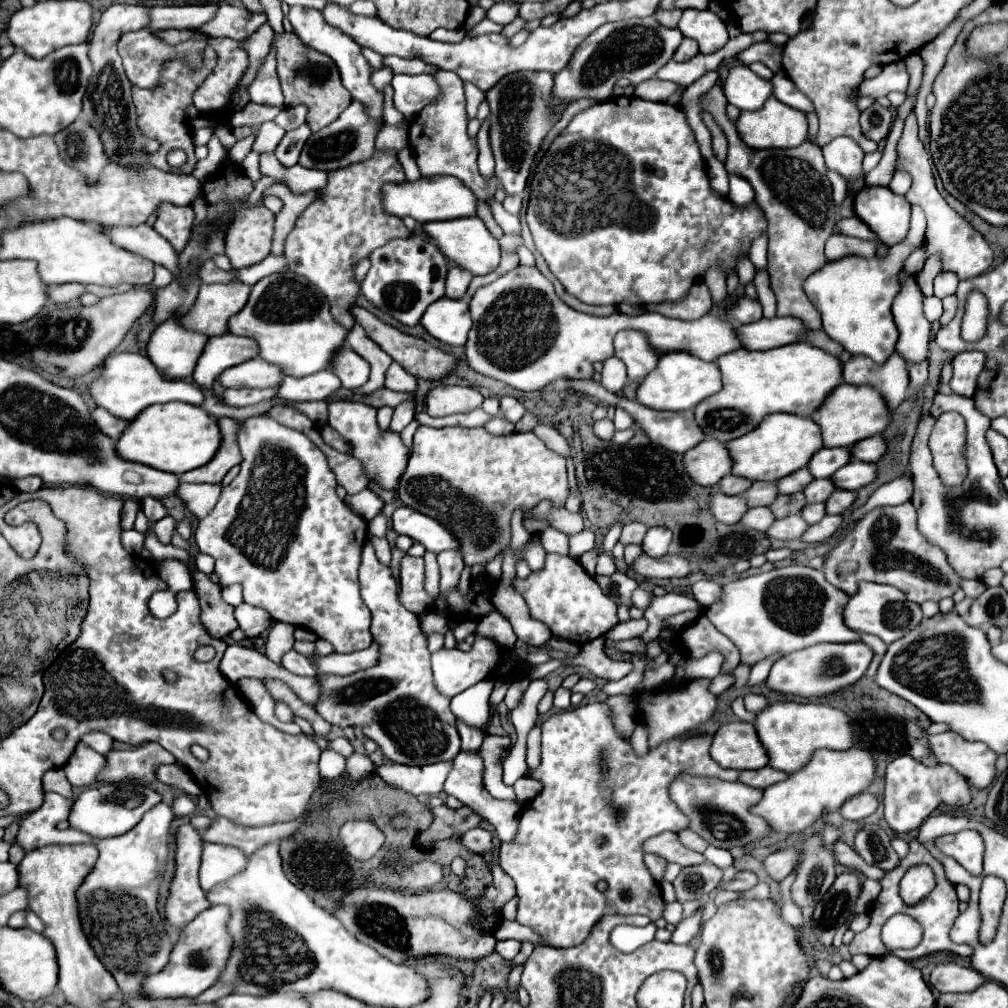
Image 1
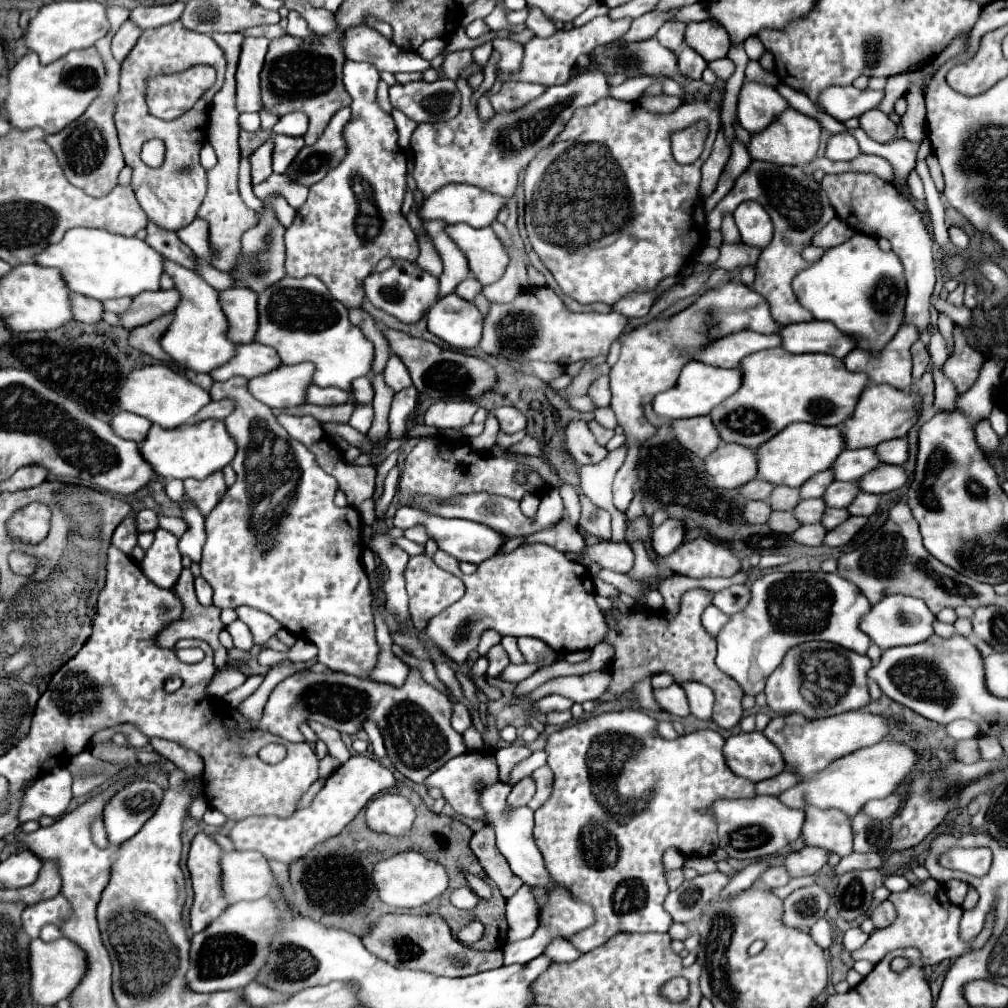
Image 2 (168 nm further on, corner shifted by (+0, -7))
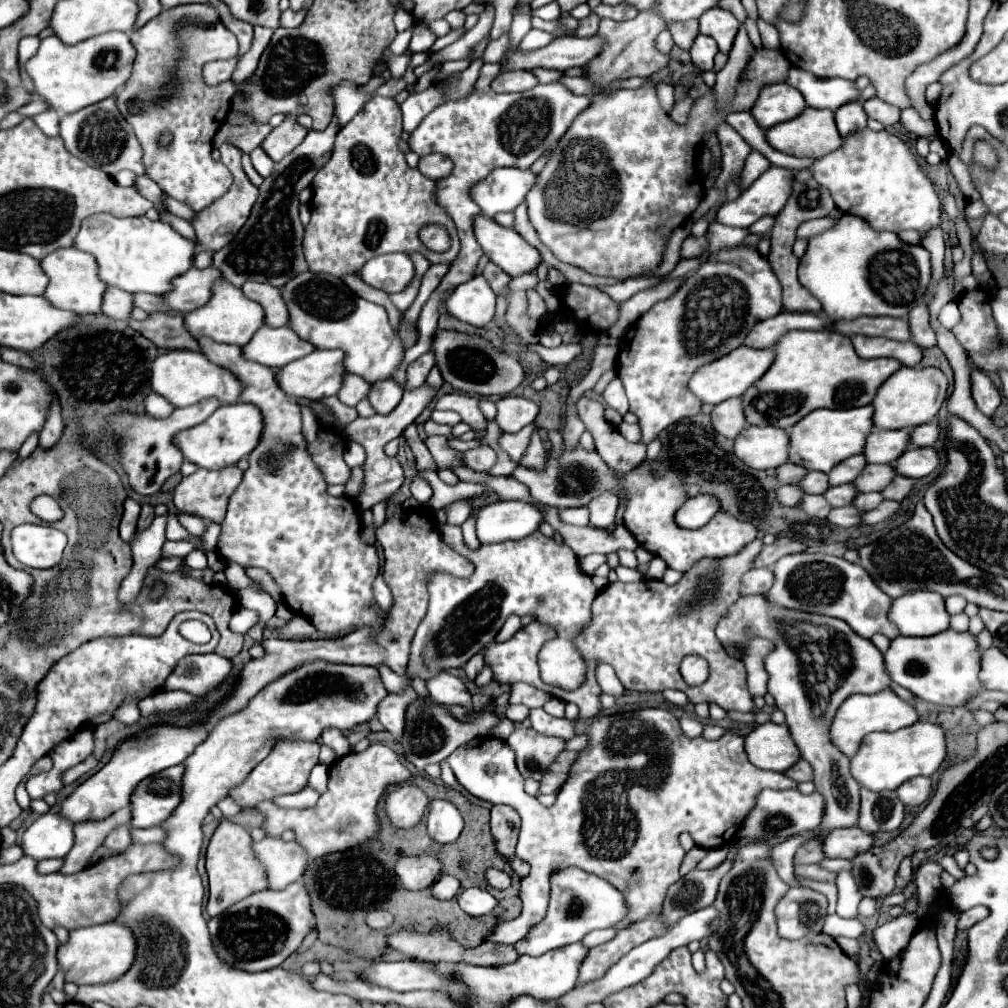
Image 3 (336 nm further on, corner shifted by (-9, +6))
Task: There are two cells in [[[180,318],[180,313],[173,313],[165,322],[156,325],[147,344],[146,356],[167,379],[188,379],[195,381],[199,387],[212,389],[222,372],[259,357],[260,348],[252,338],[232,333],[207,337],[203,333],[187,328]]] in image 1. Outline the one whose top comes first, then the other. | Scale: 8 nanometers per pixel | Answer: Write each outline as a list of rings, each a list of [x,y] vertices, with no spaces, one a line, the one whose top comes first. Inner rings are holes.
[[[173,313],[165,322],[156,325],[156,329],[147,344],[146,356],[153,361],[153,364],[165,378],[191,380],[199,357],[207,345],[208,337],[203,333],[187,328],[180,321],[180,318],[180,313]]]
[[[232,333],[208,337],[207,345],[194,368],[191,381],[212,389],[218,376],[228,368],[259,357],[260,348],[252,338]]]

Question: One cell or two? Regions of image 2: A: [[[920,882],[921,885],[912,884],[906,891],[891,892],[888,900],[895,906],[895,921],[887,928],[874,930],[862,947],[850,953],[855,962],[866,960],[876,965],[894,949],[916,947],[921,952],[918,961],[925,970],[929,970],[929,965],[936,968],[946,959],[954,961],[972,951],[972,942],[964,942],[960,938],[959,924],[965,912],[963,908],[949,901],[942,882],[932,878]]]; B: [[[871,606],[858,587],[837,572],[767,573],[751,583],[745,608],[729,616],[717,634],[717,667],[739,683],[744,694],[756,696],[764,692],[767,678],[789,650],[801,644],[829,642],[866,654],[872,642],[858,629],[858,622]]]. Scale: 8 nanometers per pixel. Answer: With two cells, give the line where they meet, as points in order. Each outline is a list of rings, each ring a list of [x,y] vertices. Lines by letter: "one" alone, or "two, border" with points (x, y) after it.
A: one
B: one

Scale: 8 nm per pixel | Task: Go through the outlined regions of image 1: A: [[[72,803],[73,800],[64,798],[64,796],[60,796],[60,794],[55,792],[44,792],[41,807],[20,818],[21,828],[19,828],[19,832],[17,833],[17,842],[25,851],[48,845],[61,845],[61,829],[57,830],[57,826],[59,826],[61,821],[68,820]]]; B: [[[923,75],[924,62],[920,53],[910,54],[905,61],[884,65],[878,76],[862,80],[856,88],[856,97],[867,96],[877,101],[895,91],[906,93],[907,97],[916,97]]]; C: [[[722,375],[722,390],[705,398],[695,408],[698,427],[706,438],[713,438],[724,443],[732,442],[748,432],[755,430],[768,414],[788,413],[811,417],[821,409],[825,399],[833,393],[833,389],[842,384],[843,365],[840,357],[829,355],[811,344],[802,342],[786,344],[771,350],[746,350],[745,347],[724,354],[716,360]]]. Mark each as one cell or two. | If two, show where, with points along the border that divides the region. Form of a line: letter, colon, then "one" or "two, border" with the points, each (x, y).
A: one
B: two, border (904, 61), (905, 71), (909, 78), (906, 92)
C: one

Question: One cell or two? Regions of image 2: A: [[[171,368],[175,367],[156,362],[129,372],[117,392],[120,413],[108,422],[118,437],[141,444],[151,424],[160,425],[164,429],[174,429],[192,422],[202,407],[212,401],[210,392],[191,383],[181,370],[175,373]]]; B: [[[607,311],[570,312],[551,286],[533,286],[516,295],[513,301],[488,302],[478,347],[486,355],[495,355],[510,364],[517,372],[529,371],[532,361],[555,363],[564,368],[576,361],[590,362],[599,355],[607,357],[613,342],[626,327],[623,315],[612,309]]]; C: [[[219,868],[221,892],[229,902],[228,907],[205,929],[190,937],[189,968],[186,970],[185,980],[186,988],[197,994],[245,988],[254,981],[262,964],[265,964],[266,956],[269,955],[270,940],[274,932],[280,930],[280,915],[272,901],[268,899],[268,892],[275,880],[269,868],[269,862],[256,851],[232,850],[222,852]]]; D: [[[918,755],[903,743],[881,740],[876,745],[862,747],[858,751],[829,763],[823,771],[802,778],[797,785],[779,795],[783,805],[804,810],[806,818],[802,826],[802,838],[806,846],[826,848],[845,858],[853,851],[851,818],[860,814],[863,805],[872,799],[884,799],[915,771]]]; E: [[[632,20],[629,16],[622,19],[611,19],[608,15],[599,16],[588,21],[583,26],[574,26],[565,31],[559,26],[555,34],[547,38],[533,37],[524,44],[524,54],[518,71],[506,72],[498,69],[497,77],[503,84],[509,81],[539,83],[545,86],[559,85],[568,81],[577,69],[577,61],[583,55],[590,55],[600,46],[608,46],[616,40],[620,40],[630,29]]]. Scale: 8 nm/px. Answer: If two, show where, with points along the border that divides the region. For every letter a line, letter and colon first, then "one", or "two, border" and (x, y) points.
A: two, border (120, 410), (139, 415), (151, 423)
B: one
C: two, border (267, 896), (265, 895), (254, 900), (238, 900), (229, 903)
D: two, border (805, 810), (809, 805), (814, 805), (823, 810), (837, 809), (850, 818)
E: one

